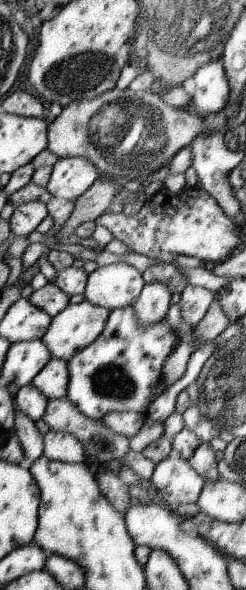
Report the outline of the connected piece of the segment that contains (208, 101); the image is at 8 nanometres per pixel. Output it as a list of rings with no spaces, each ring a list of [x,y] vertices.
[[[222,60],[210,61],[192,76],[196,87],[191,95],[191,110],[201,120],[218,113],[228,103],[230,84],[222,65]]]

